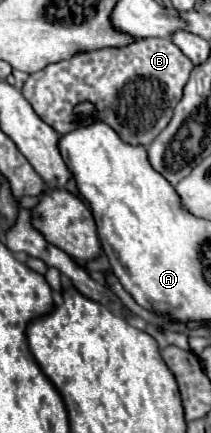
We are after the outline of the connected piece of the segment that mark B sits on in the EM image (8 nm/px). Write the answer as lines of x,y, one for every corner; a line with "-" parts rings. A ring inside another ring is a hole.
138,39
130,47
122,47
122,51
90,51
62,63
52,63
50,67
44,67
28,77
22,95
32,105
36,115
60,135
62,131
70,131
70,123
74,123
74,105
90,99
98,107
98,119
106,119
106,123
110,123
110,127
114,127
126,143
150,145
172,119
172,109
182,99
182,91
192,69
194,65
190,59
186,59
186,55
170,39

